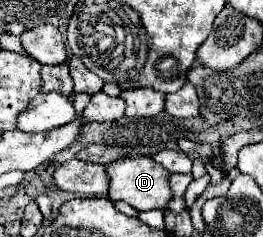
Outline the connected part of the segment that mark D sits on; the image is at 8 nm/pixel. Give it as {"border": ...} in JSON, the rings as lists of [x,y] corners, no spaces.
{"border":[[[123,157],[117,159],[115,163],[107,165],[107,177],[109,177],[109,199],[111,201],[127,201],[139,211],[149,211],[149,209],[163,209],[169,199],[171,199],[171,189],[169,189],[169,173],[155,163],[151,157]]]}

